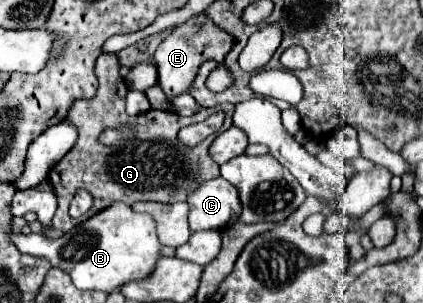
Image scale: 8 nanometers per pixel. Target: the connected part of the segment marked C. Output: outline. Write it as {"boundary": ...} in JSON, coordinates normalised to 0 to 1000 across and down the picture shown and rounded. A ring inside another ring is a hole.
{"boundary":[[[527,584],[480,597],[442,650],[442,670],[452,762],[546,749],[565,723],[570,696],[560,624]]]}

